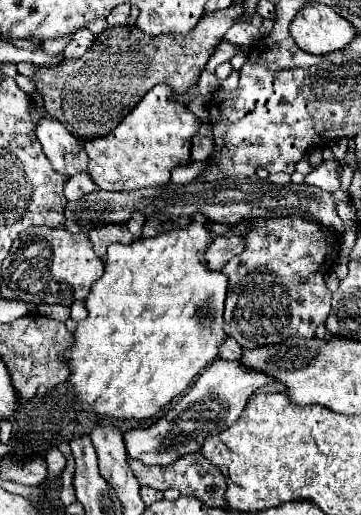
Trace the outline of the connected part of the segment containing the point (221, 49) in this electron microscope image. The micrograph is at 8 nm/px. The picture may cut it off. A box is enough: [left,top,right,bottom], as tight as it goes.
[206,40,240,72]

